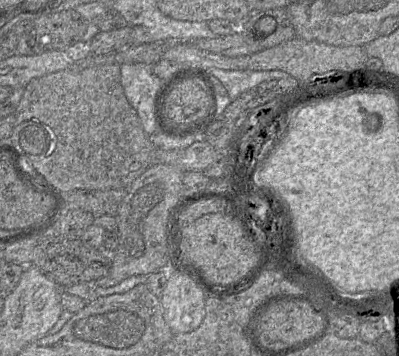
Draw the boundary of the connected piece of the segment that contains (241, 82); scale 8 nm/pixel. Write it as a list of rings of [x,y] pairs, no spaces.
[[[210,69],[212,74],[226,89],[230,100],[235,100],[245,91],[257,86],[261,82],[282,79],[290,76],[280,70],[252,71],[252,70],[224,70]]]

